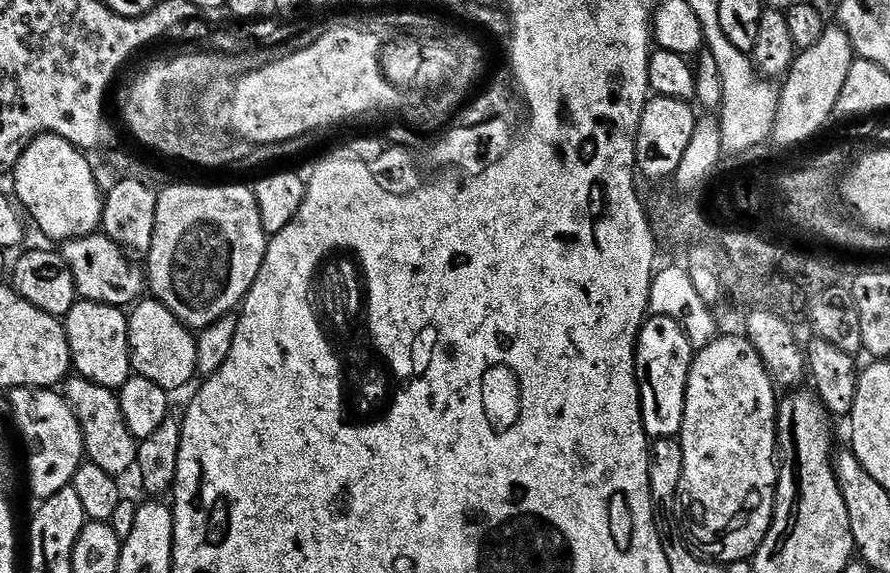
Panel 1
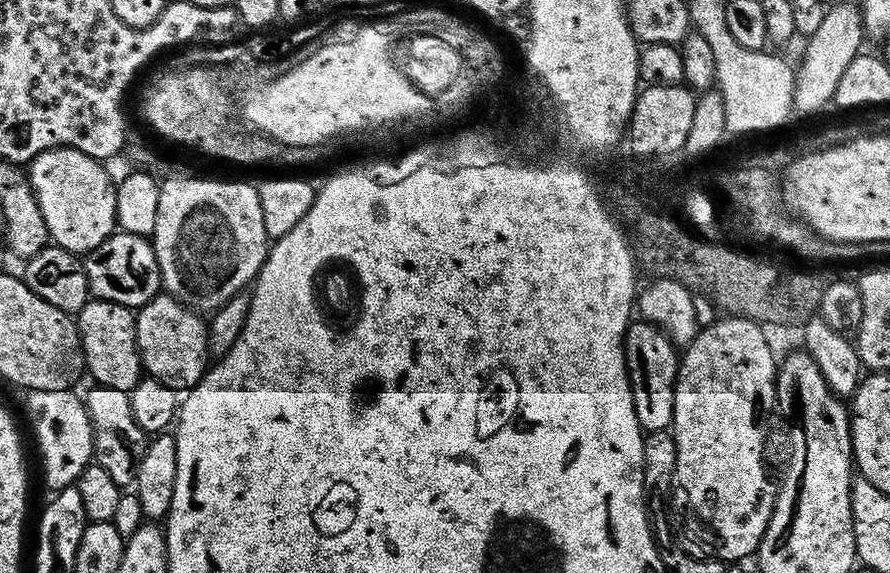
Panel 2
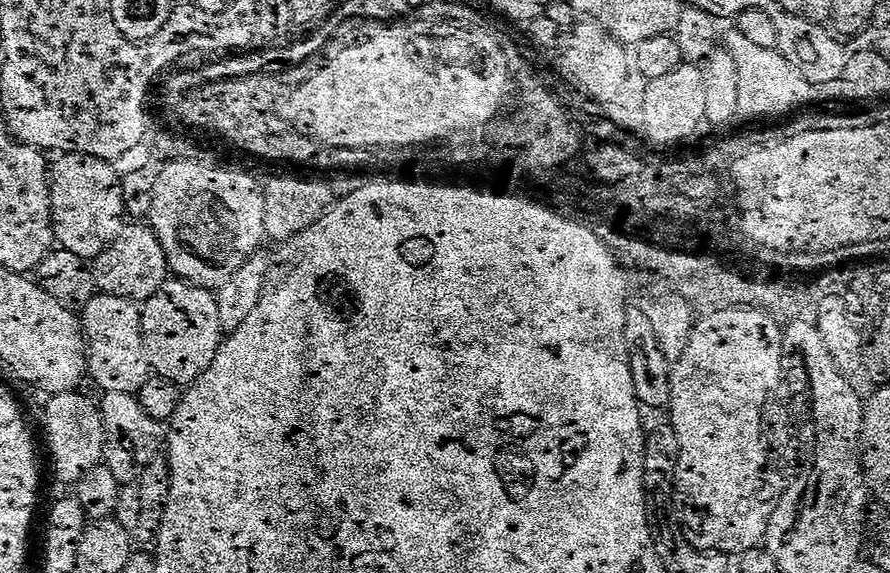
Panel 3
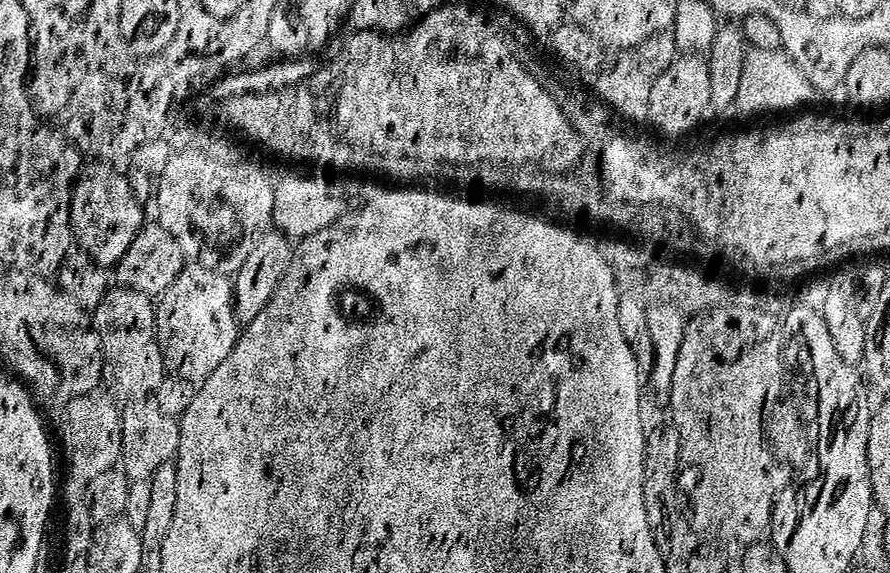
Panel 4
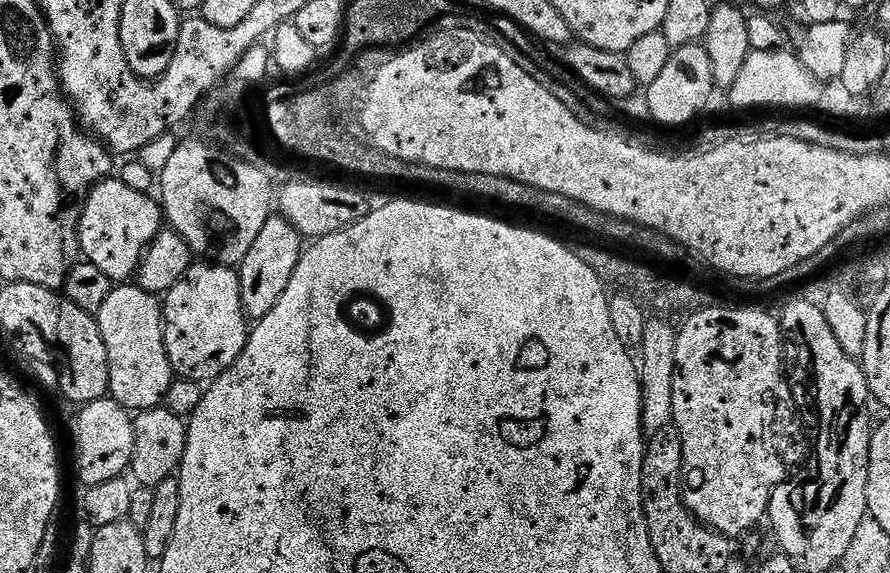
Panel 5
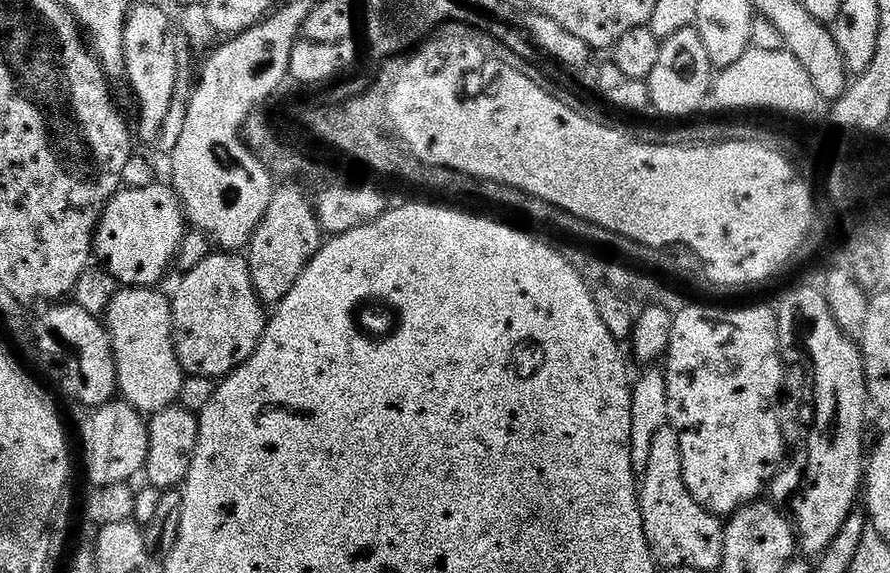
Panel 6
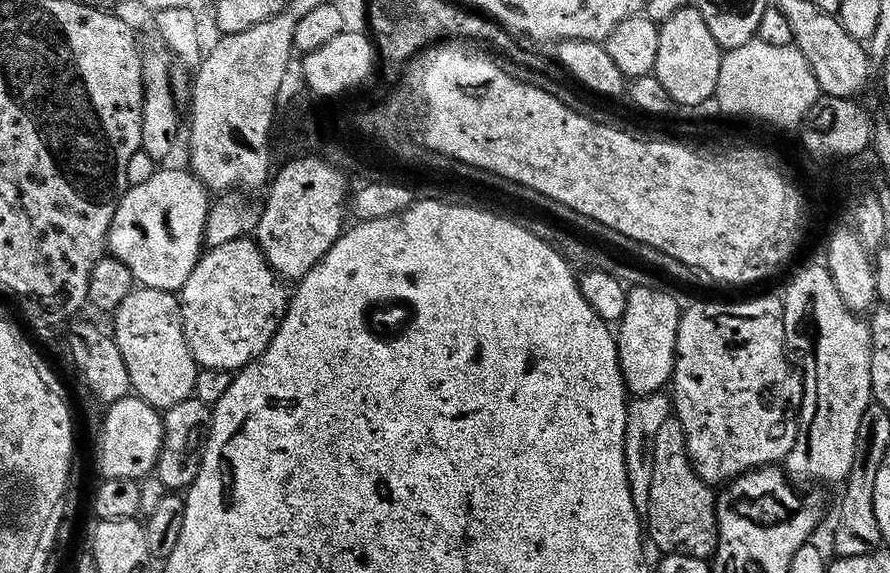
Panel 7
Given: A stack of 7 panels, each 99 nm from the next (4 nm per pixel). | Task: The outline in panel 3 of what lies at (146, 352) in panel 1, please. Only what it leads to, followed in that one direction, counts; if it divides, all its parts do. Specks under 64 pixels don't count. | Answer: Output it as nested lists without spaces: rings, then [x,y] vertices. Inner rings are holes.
[[[169,278],[149,300],[143,301],[140,314],[144,344],[148,348],[148,357],[152,363],[153,373],[181,386],[190,386],[214,362],[220,353],[222,333],[218,318],[218,302],[215,295],[207,288],[199,288],[179,278]]]

